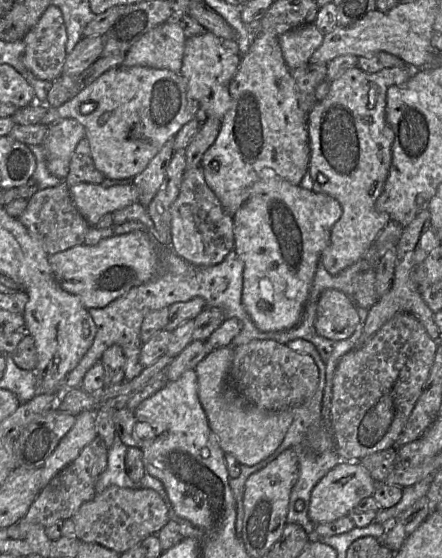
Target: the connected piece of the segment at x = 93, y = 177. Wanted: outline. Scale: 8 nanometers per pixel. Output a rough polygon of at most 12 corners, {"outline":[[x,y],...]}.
{"outline":[[86,138],[76,146],[63,181],[102,184]]}

